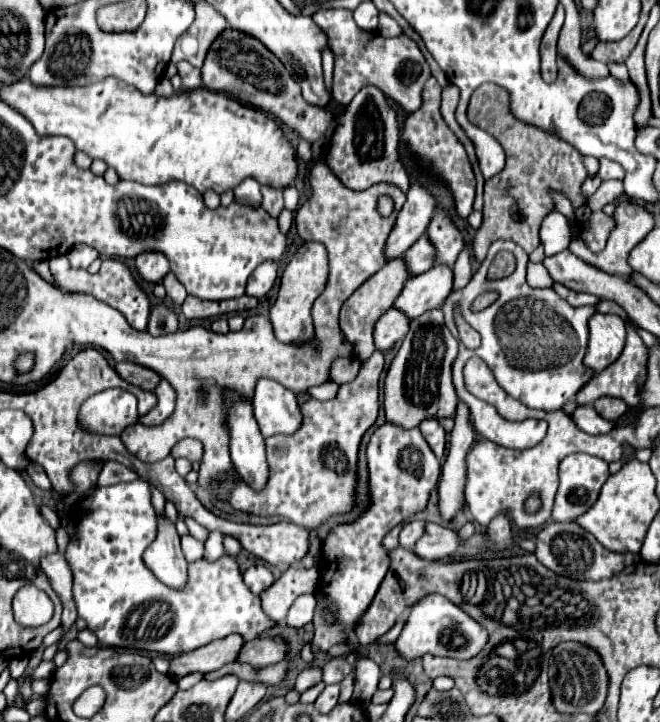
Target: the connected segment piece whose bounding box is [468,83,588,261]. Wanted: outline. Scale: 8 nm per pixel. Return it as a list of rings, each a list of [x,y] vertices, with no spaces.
[[[492,83],[480,85],[472,95],[468,117],[494,135],[506,151],[506,167],[484,185],[484,221],[472,241],[472,253],[478,261],[482,261],[488,247],[498,239],[516,241],[526,253],[532,253],[540,243],[538,229],[542,219],[554,211],[554,203],[546,193],[548,187],[562,191],[572,201],[574,209],[584,203],[580,197],[580,185],[588,173],[582,165],[580,153],[558,135],[548,135],[548,131],[540,131],[530,123],[520,123],[520,119],[516,119],[510,111],[508,91]]]

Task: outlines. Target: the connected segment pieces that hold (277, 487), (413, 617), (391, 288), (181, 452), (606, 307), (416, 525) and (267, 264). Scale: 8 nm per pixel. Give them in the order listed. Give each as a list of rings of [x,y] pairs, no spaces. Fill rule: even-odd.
[[[376,351],[368,361],[362,363],[360,373],[354,381],[340,385],[340,391],[334,399],[330,401],[310,399],[308,403],[304,403],[302,405],[304,421],[302,421],[302,427],[294,435],[274,435],[266,439],[266,453],[268,453],[268,465],[270,465],[270,481],[266,489],[256,493],[240,479],[238,487],[230,495],[230,505],[250,515],[286,517],[288,521],[300,527],[306,527],[306,529],[316,529],[330,515],[350,511],[354,503],[356,459],[358,459],[360,439],[376,423],[376,417],[378,417],[378,401],[380,401],[378,381],[380,381],[382,369],[384,369],[384,355]]]
[[[426,595],[424,599],[420,599],[410,607],[408,621],[398,641],[394,643],[394,649],[404,661],[420,659],[426,653],[432,653],[438,657],[470,659],[484,647],[486,641],[488,641],[486,629],[478,625],[470,615],[466,615],[460,607],[456,607],[452,601],[448,601],[442,595]]]
[[[392,259],[392,263],[386,263],[354,295],[350,295],[350,299],[344,303],[344,307],[340,311],[340,327],[342,327],[344,335],[346,335],[346,341],[352,345],[354,353],[362,361],[368,359],[376,351],[376,345],[374,345],[374,325],[376,325],[376,321],[380,319],[380,315],[384,311],[388,311],[392,307],[392,303],[396,301],[396,297],[404,289],[404,283],[412,275],[406,265],[408,263],[404,263],[404,259]]]
[[[182,439],[180,443],[174,445],[172,449],[172,455],[174,457],[184,457],[184,459],[190,459],[190,461],[200,461],[202,459],[202,443],[196,441],[196,439]]]
[[[602,299],[602,301],[596,305],[596,311],[598,311],[598,313],[614,313],[614,315],[620,315],[624,321],[628,319],[626,311],[624,311],[618,303],[612,303],[612,301],[606,301],[606,299]]]
[[[422,519],[408,521],[400,533],[400,545],[404,549],[412,549],[416,545],[416,541],[424,535],[424,531],[426,531],[426,521],[422,521]]]
[[[264,261],[260,267],[256,267],[248,279],[248,285],[246,285],[246,295],[252,295],[252,297],[264,297],[274,281],[278,277],[278,263],[276,261]]]

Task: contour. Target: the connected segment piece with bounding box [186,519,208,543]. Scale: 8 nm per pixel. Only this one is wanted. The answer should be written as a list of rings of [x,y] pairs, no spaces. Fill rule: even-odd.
[[[186,519],[186,525],[188,525],[188,529],[190,529],[190,535],[192,537],[196,537],[198,541],[206,541],[208,539],[208,531],[202,527],[202,525],[198,525],[194,519]]]

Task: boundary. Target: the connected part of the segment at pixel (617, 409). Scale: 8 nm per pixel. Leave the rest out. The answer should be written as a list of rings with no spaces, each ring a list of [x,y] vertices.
[[[600,397],[594,401],[594,409],[598,411],[598,415],[602,415],[604,419],[616,421],[618,417],[622,417],[628,409],[628,405],[622,399],[616,397]]]

